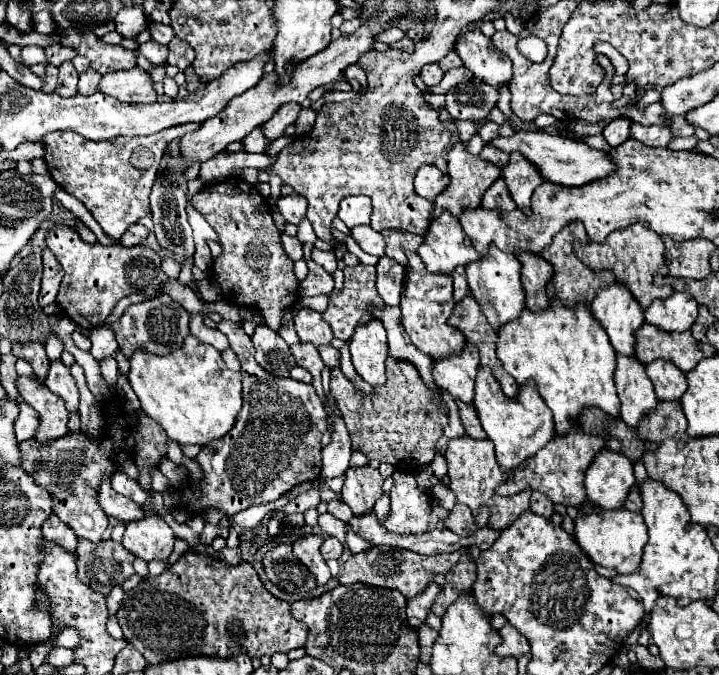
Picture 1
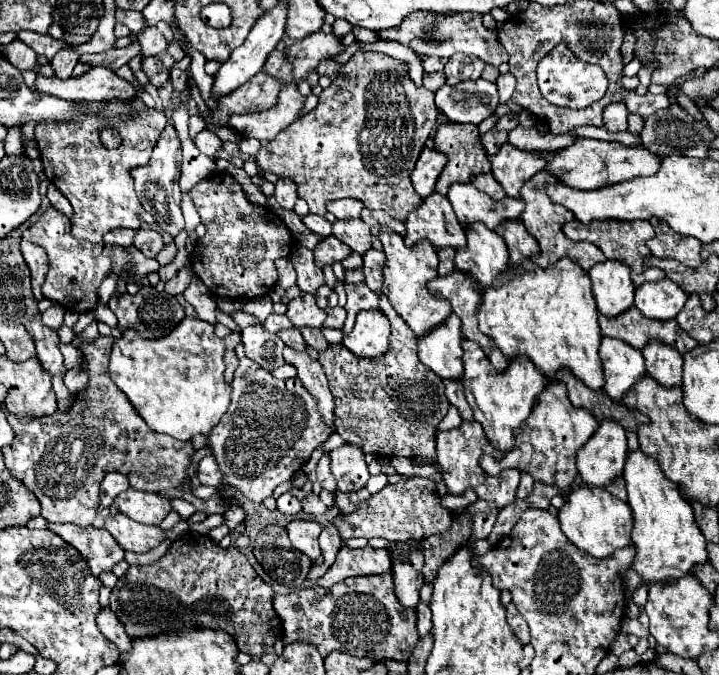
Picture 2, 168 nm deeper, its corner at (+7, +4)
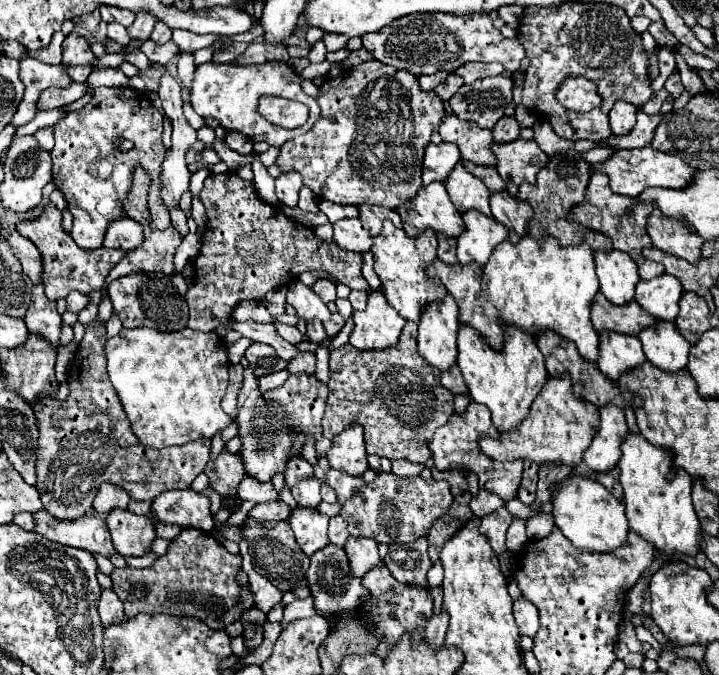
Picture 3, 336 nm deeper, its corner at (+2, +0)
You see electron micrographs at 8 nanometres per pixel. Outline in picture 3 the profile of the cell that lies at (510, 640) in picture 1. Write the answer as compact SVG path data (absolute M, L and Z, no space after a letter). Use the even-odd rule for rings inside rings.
M524 597L514 601L514 617L522 635L528 635L528 637L536 635L540 625L538 625L538 609L534 603L530 603Z

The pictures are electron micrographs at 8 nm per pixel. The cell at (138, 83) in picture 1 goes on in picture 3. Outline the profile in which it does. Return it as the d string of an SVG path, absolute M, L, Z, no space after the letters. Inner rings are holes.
M70 83L64 89L60 89L60 87L48 87L46 91L42 91L36 107L38 107L38 111L58 109L58 107L64 107L64 105L74 103L84 93L86 93L86 83Z

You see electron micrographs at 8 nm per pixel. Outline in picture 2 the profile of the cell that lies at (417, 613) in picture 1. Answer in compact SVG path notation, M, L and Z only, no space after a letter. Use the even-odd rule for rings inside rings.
M403 543L391 545L391 549L395 595L405 609L415 609L423 587L423 553L409 553L409 547Z

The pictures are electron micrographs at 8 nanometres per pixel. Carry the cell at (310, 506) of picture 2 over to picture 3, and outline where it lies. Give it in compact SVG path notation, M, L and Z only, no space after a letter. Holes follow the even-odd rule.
M314 475L298 481L292 487L292 495L294 495L296 503L302 507L316 507L320 503L320 485L322 483Z

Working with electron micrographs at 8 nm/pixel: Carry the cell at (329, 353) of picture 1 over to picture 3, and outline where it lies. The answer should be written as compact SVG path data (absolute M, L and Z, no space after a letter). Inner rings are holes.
M306 321L306 329L308 329L308 337L312 343L320 343L326 337L322 321Z

